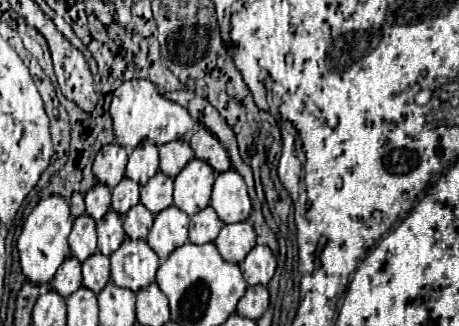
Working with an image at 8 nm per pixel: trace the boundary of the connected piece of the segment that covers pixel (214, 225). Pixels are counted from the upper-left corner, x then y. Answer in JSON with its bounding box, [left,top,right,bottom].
[190,206,224,244]

